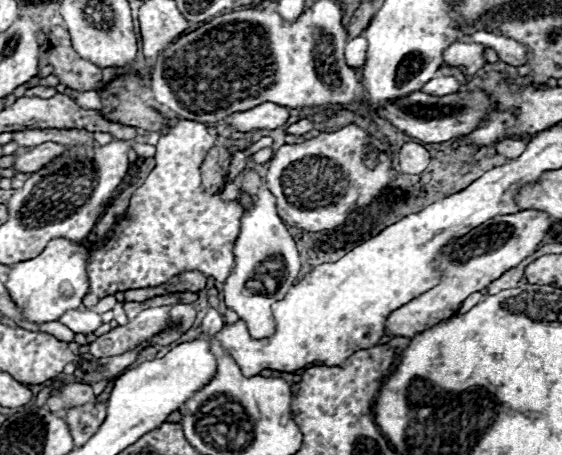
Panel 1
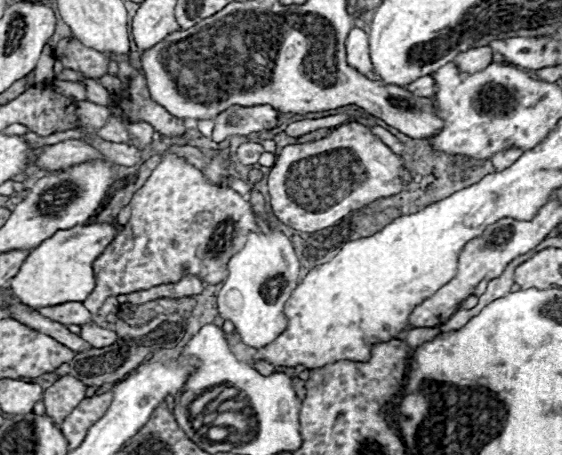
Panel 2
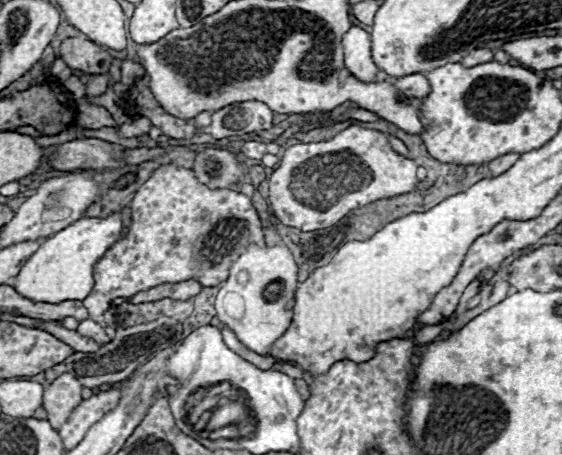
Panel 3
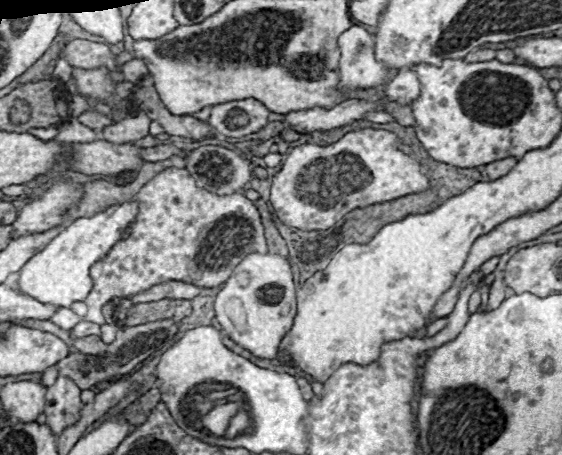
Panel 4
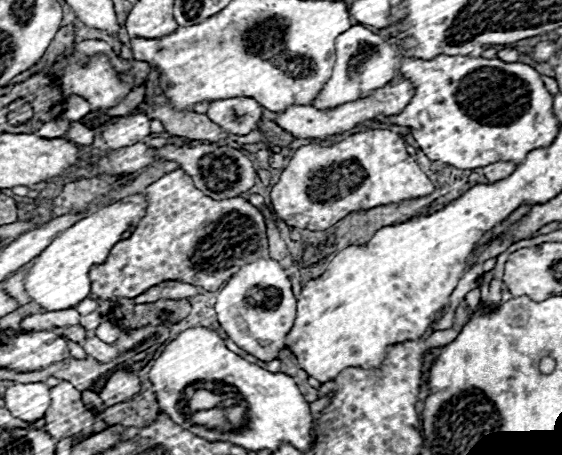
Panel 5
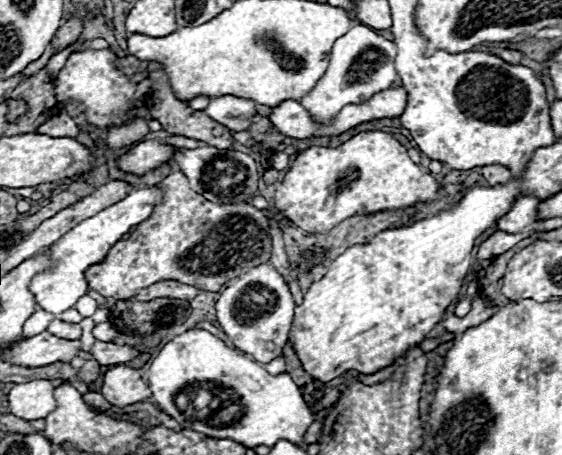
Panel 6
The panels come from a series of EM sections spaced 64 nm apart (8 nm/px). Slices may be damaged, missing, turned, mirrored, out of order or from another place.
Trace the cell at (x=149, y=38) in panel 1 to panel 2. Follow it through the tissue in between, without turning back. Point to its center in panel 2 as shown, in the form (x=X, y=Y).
(x=155, y=19)

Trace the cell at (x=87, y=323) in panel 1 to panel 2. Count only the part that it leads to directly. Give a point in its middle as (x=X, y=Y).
(x=70, y=313)

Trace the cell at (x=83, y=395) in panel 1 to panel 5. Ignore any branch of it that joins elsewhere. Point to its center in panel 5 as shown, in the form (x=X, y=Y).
(x=67, y=417)

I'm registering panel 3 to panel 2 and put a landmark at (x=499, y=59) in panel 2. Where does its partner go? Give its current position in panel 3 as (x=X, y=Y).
(x=499, y=59)

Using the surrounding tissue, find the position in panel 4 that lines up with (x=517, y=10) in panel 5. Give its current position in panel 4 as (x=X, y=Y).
(x=517, y=10)

